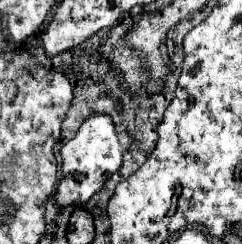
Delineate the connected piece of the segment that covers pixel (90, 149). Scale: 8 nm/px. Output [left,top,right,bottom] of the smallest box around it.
[55,114,121,206]

